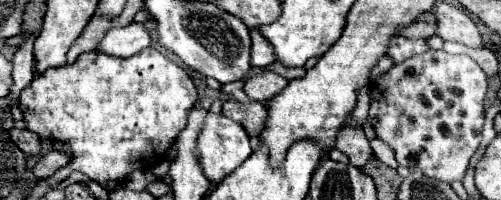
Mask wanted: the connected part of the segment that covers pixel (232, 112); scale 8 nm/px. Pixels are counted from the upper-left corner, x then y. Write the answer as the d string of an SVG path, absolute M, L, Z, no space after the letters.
M228 100L228 102L222 104L222 112L224 112L224 116L242 124L250 138L260 136L260 132L264 128L264 122L268 118L266 104L264 102L254 102L254 100L246 102L246 104L240 104L236 100Z

